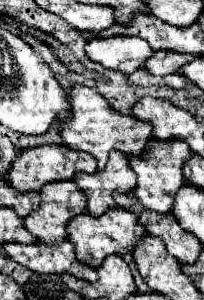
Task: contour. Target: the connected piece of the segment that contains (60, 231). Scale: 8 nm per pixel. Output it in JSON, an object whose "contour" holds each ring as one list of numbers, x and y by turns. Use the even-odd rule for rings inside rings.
{"contour":[[53,182,41,190,41,210,25,218,25,228,43,244,53,246,67,238,71,218,85,212,87,198,75,182]]}

